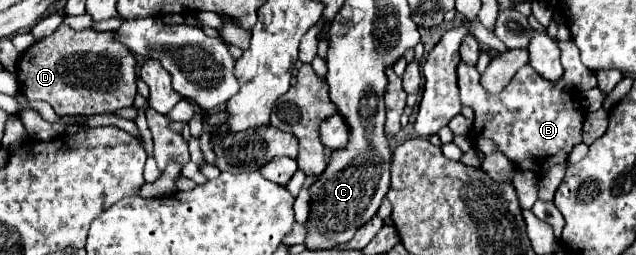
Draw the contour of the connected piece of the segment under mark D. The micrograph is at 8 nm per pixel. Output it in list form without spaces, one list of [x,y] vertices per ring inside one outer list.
[[[60,24],[58,30],[44,38],[42,42],[36,42],[30,46],[24,54],[18,58],[18,90],[28,100],[44,100],[48,102],[58,116],[66,114],[106,114],[114,112],[124,106],[132,106],[134,94],[136,94],[136,60],[132,52],[114,38],[112,32],[96,32],[94,28],[86,30],[74,30],[66,24]]]

